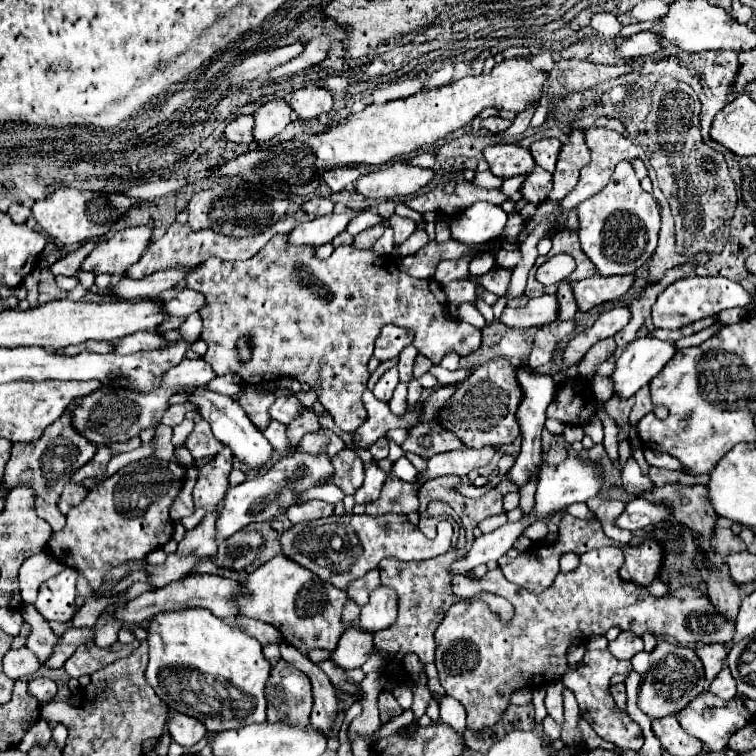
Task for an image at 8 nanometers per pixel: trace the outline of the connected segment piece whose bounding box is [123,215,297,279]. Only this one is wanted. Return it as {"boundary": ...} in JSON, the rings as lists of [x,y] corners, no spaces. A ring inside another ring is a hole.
{"boundary":[[[285,215],[285,219],[279,219],[269,231],[265,231],[265,233],[261,233],[261,235],[253,235],[253,237],[229,237],[229,235],[217,235],[215,231],[209,231],[209,229],[193,231],[187,223],[181,225],[181,223],[175,221],[175,223],[171,223],[171,227],[167,229],[167,233],[165,233],[159,241],[151,243],[151,245],[147,247],[147,251],[141,255],[141,259],[139,259],[135,265],[131,265],[123,275],[125,275],[125,277],[131,277],[131,279],[143,279],[143,277],[151,275],[151,273],[155,273],[155,271],[159,271],[159,269],[169,269],[169,267],[177,267],[177,265],[179,265],[181,269],[193,267],[193,265],[203,263],[203,261],[209,259],[209,257],[219,257],[219,259],[227,259],[227,261],[249,259],[249,257],[253,257],[273,235],[277,235],[277,233],[289,233],[289,231],[293,231],[295,225],[297,225],[295,217]]]}

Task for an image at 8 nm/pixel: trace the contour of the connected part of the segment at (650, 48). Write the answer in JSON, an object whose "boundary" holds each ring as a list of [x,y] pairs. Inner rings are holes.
{"boundary":[[[645,31],[645,33],[637,33],[629,39],[625,39],[617,51],[623,55],[623,57],[631,57],[631,59],[637,59],[637,57],[643,57],[643,55],[653,55],[661,49],[661,39],[657,39],[657,33],[655,31]]]}

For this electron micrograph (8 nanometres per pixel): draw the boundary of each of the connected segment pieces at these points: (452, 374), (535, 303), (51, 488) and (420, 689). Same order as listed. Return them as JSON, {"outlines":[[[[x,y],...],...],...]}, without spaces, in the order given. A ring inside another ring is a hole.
{"outlines":[[[[433,367],[431,373],[437,377],[437,381],[441,385],[455,385],[455,383],[463,383],[465,377],[469,377],[473,371],[473,367],[465,367],[465,369],[457,369],[457,371],[447,371],[441,367]]],[[[543,295],[531,299],[523,309],[505,309],[501,321],[509,327],[543,327],[557,319],[557,295]]],[[[73,401],[65,415],[61,415],[61,419],[53,421],[51,427],[47,427],[41,435],[41,439],[33,441],[33,443],[15,443],[11,449],[11,459],[7,463],[5,469],[5,485],[7,487],[17,487],[17,485],[31,485],[37,493],[37,501],[35,501],[35,509],[37,515],[47,521],[51,525],[53,531],[61,531],[65,527],[65,517],[57,511],[57,501],[61,497],[63,487],[69,483],[71,475],[83,467],[85,463],[89,463],[97,451],[95,443],[89,443],[89,439],[85,439],[83,435],[77,435],[77,431],[73,431],[73,423],[71,423],[71,413],[73,407],[77,405],[77,401]]],[[[415,683],[413,687],[413,695],[414,699],[411,705],[411,711],[413,711],[415,719],[413,719],[413,723],[411,723],[411,725],[407,725],[407,729],[417,727],[417,723],[419,723],[419,719],[421,719],[421,715],[423,715],[423,713],[425,713],[425,709],[427,709],[427,703],[431,701],[431,693],[425,683],[421,683],[421,685]]]]}

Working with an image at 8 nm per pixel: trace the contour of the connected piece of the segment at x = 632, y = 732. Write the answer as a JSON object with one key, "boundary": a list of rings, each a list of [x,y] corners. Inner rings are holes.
{"boundary":[[[603,649],[603,651],[587,651],[583,655],[581,663],[569,665],[569,671],[565,671],[561,681],[569,691],[573,691],[573,695],[575,695],[575,699],[579,703],[579,709],[581,709],[581,717],[591,725],[591,729],[599,737],[613,743],[615,747],[639,751],[643,747],[641,727],[625,711],[621,711],[615,705],[615,701],[613,701],[613,697],[609,693],[609,681],[617,673],[631,673],[631,661],[619,661],[607,649]]]}

